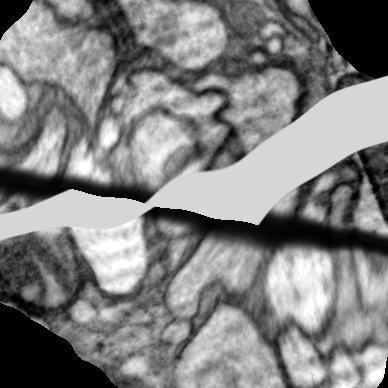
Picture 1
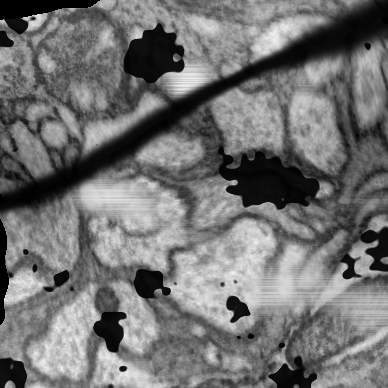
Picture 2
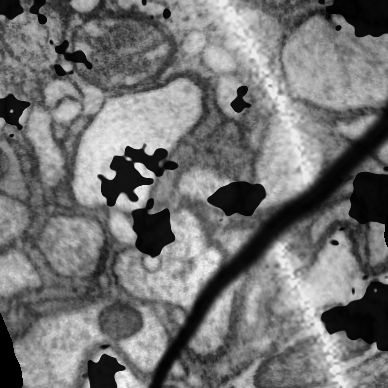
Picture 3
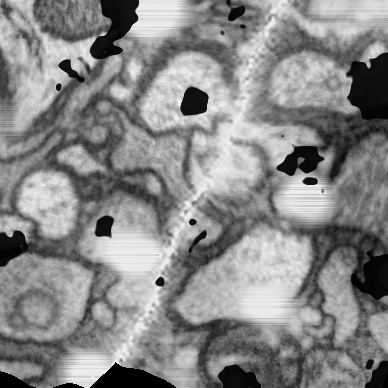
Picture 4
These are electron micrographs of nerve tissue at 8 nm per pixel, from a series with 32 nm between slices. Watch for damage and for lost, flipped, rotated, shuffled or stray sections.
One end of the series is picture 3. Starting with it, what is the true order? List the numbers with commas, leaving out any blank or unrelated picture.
3, 2, 1, 4

